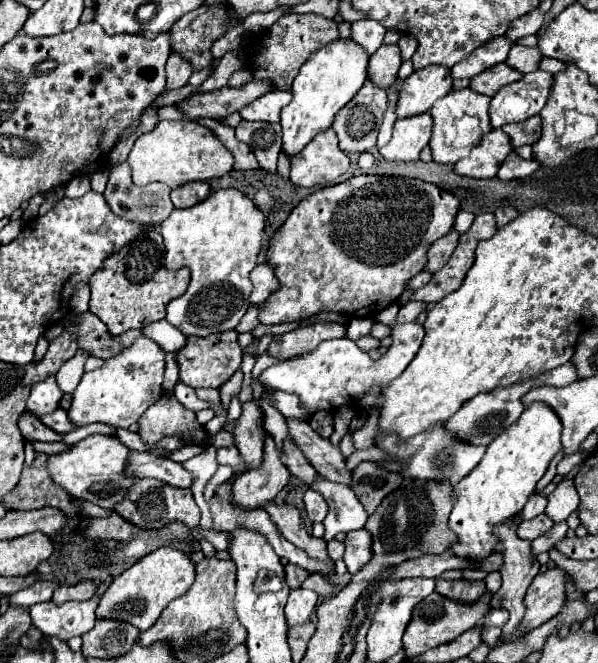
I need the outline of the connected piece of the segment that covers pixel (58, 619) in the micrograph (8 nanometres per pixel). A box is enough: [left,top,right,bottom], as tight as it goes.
[29,600,97,640]

